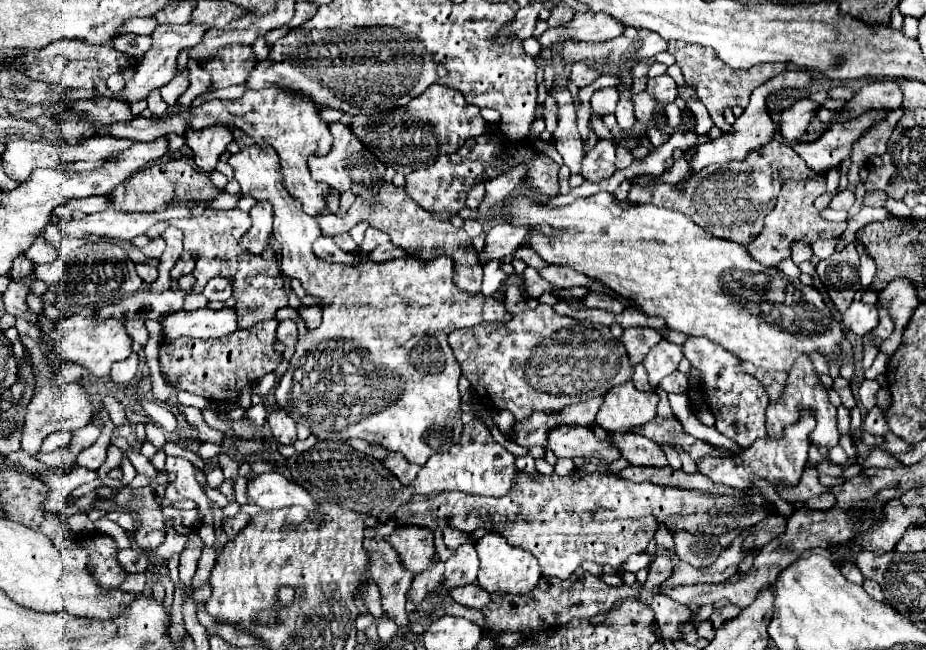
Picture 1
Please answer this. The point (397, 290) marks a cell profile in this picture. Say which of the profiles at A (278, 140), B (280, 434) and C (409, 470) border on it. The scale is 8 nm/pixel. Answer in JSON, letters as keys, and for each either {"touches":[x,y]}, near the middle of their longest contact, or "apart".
{"A":{"touches":[283,183]},"B":{"touches":[288,414]},"C":{"touches":[406,457]}}

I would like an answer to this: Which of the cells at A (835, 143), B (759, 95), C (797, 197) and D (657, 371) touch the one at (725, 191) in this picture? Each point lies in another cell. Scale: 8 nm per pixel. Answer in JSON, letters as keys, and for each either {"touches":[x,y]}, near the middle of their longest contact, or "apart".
{"A":{"touches":[802,159]},"B":{"touches":[750,151]},"C":{"touches":[776,200]},"D":"apart"}

